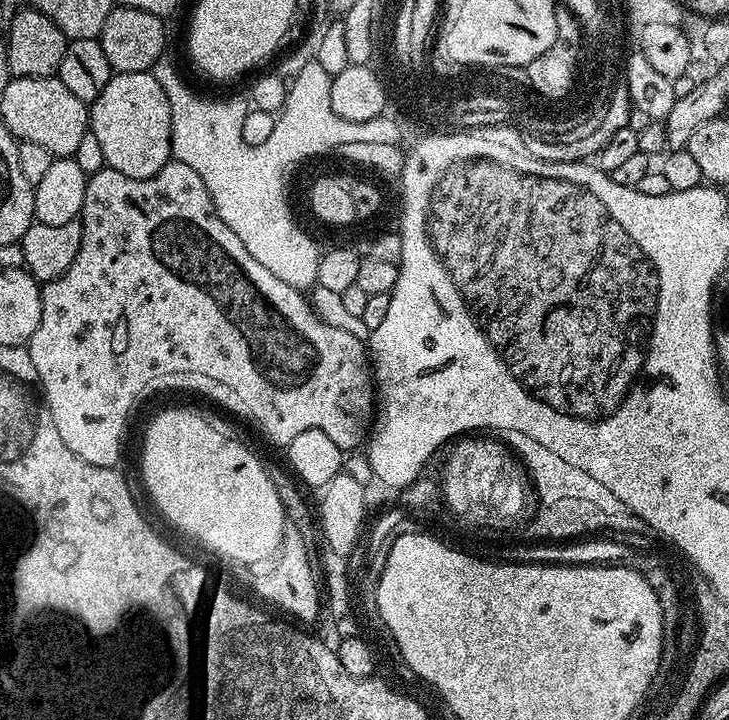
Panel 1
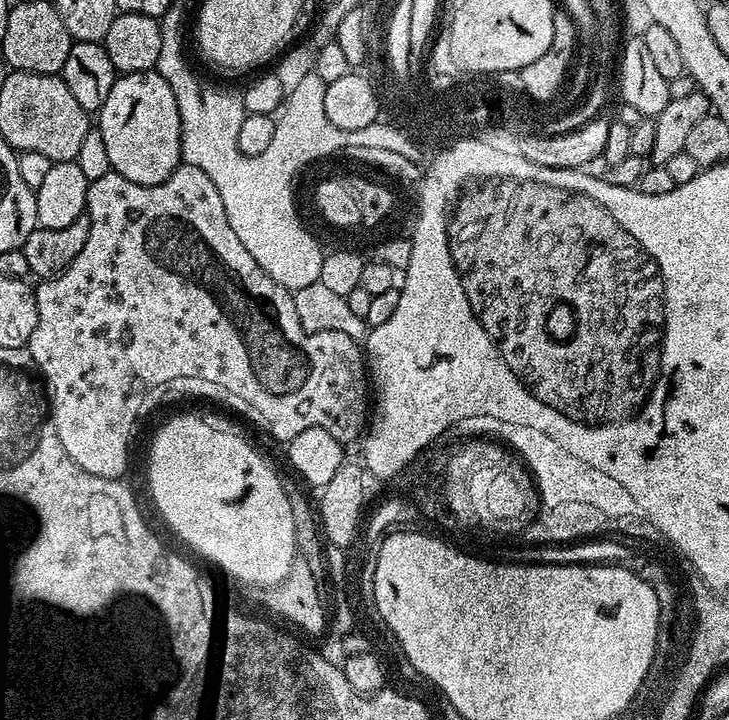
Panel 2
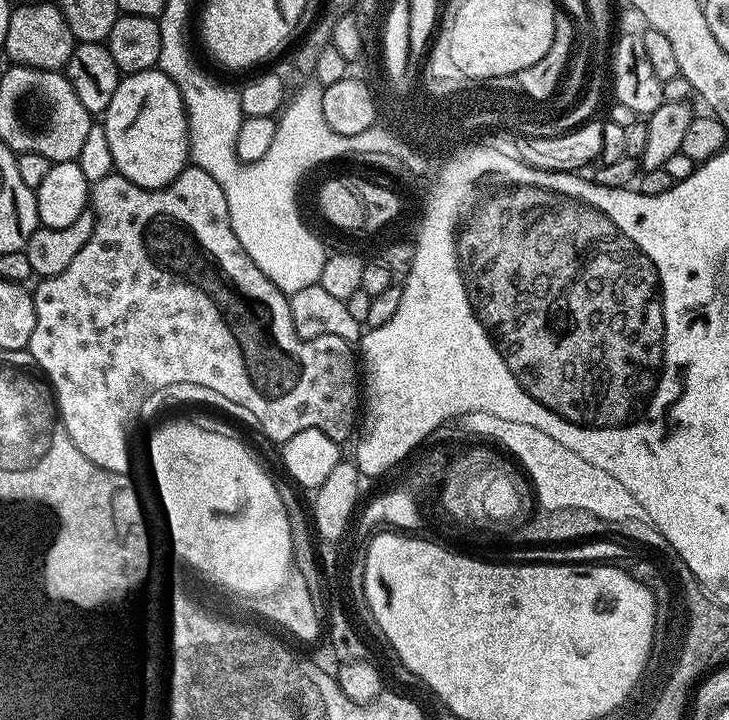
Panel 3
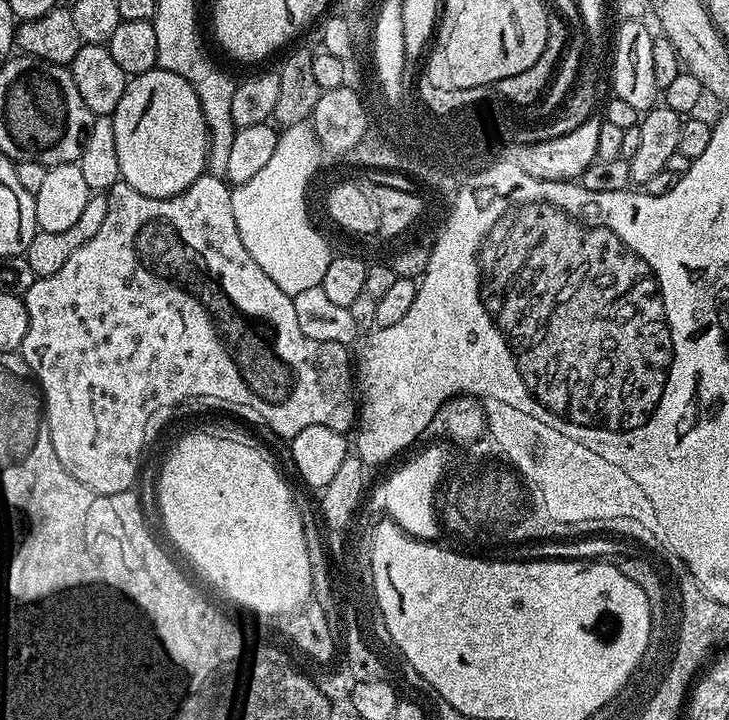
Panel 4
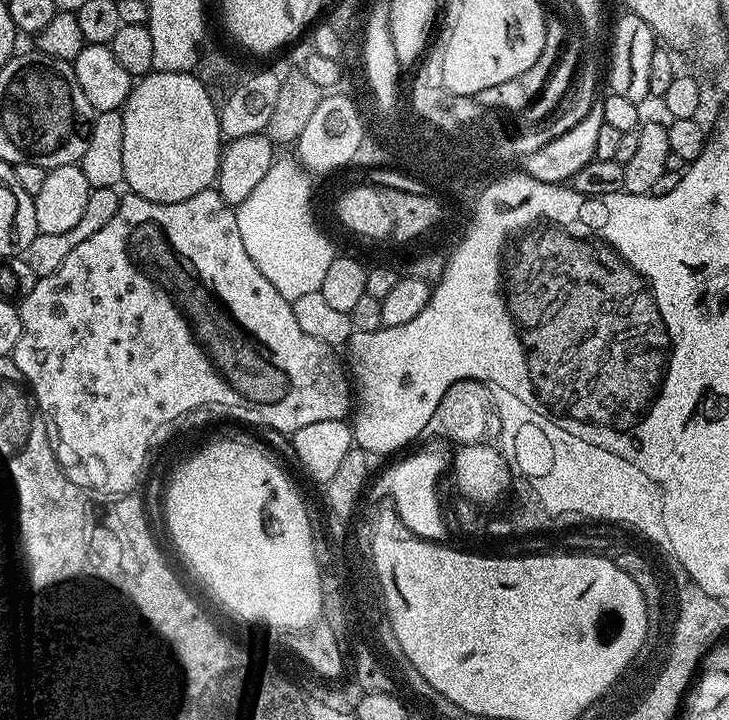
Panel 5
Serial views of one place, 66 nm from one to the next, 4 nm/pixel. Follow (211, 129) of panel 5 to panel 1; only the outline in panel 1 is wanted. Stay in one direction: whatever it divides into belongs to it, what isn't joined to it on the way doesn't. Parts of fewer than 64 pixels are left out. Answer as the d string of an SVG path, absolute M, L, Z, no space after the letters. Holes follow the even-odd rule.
M118 72L115 73L106 82L106 86L102 90L102 94L98 94L96 100L90 104L90 131L94 134L94 138L98 138L98 143L102 146L102 154L107 167L118 170L118 174L126 174L130 178L150 178L154 174L158 174L158 170L162 170L162 166L166 166L168 161L172 159L172 123L170 122L170 102L166 102L166 90L162 90L162 86L158 86L158 78L154 78L151 72Z

